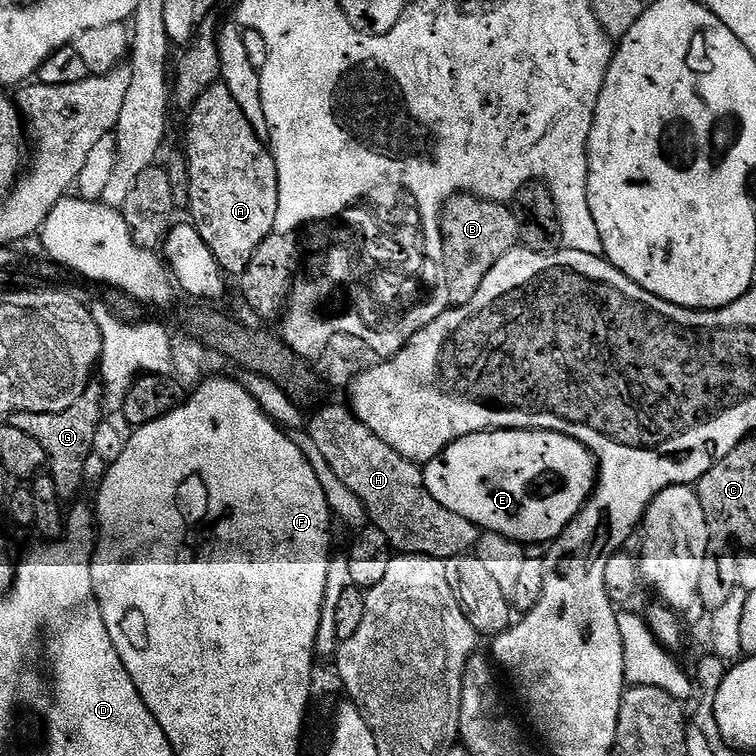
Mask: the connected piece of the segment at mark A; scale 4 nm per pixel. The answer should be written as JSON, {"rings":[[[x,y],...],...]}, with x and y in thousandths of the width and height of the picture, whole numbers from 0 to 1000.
{"rings":[[[295,108],[278,112],[272,124],[257,135],[247,148],[249,198],[246,208],[250,222],[250,270],[247,279],[254,280],[251,295],[267,310],[267,320],[278,325],[278,333],[291,349],[291,356],[303,366],[316,366],[325,358],[341,325],[365,306],[368,288],[368,225],[356,192],[331,167],[320,140],[310,135],[310,124],[299,119]]]}

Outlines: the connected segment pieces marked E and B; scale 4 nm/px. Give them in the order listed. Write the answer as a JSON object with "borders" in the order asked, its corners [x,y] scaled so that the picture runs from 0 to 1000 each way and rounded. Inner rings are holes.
{"borders":[[[[659,566],[649,571],[628,571],[616,579],[603,582],[594,593],[589,593],[581,603],[560,615],[558,623],[563,648],[581,667],[590,669],[590,675],[595,675],[601,680],[611,680],[611,685],[616,685],[640,704],[657,704],[676,714],[687,714],[700,720],[725,720],[738,713],[751,697],[751,692],[772,672],[772,665],[782,659],[783,649],[788,647],[791,639],[788,608],[783,604],[783,598],[775,590],[770,590],[770,585],[765,585],[749,574],[712,571],[701,566]]],[[[623,257],[594,262],[582,282],[582,312],[587,317],[587,356],[593,369],[593,399],[602,405],[622,399],[638,378],[638,368],[653,357],[659,341],[688,323],[688,295],[671,269],[638,265]]]]}

